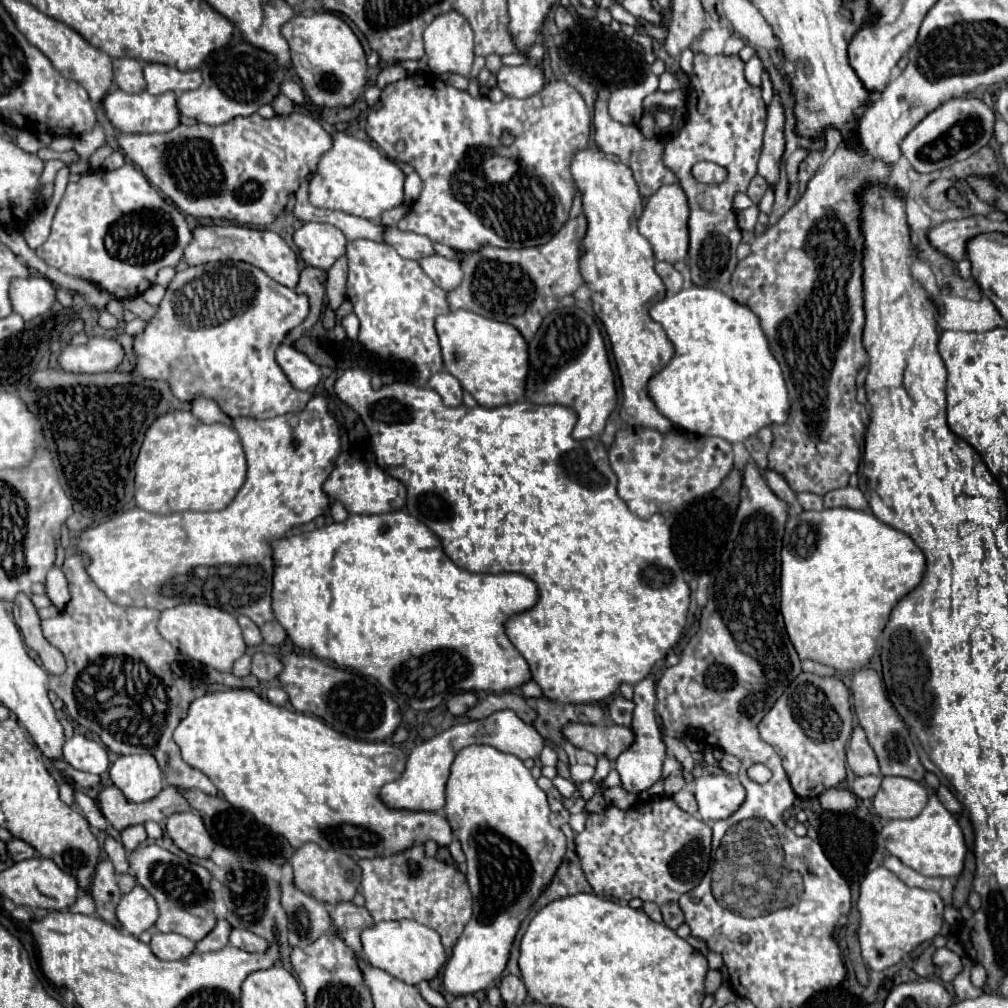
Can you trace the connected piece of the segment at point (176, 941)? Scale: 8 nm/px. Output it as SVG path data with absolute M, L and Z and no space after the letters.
M154 932L150 948L160 960L182 960L194 952L194 942L180 934Z

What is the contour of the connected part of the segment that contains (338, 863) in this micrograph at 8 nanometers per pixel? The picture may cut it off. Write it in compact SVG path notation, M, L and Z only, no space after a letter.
M304 844L300 846L294 856L290 858L290 864L294 868L294 882L296 886L314 896L316 900L320 902L326 902L326 904L338 904L338 902L348 902L354 898L354 894L358 892L358 886L360 886L360 878L362 878L362 872L360 872L360 866L358 862L354 862L350 856L346 854L340 854L340 852L332 852L332 850L324 850L320 848L318 844Z

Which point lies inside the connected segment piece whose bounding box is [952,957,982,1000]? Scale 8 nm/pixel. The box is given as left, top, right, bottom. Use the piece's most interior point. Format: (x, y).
(964, 989)

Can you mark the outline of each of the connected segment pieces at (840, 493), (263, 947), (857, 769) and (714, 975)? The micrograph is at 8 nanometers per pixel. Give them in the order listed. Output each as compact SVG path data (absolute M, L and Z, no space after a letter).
M846 486L846 488L832 490L832 492L828 492L824 496L824 508L836 508L836 506L846 506L846 508L854 508L854 510L866 510L868 500L864 498L864 494L858 488Z
M232 928L230 944L240 950L246 950L246 952L266 952L268 950L268 942L264 938L256 936L254 932L238 930L238 928Z
M860 726L854 728L852 740L848 746L848 766L856 776L868 776L868 774L880 774L876 754L872 746L866 740L866 734Z
M710 970L706 976L706 994L714 994L722 984L722 974L720 970Z

